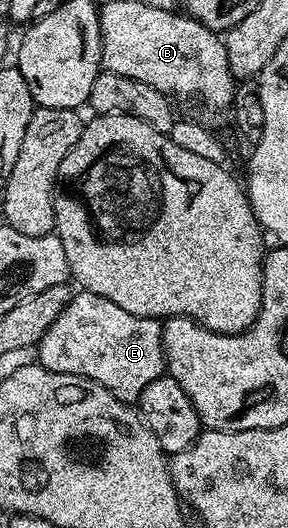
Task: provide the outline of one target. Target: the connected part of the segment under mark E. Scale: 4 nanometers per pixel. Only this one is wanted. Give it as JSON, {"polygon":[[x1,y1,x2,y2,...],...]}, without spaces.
{"polygon":[[76,291,71,301,57,314,57,320,39,339,37,345,37,363,45,370,53,370,57,374,77,374,105,386,121,402,134,405,138,401,141,390,149,386,149,382,164,375,163,358,163,326,158,319,149,316,129,314,129,310,121,310,117,302,109,302,109,298,101,298,92,292]]}

